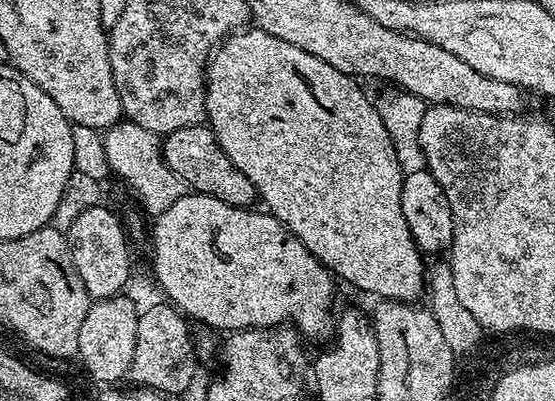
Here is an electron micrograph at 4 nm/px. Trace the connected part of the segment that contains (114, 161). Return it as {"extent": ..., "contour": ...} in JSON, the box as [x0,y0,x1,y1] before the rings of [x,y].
{"extent":[104,120,187,213],"contour":[[[122,120],[104,132],[104,151],[110,170],[118,175],[139,195],[140,201],[152,213],[168,210],[187,192],[183,180],[163,159],[162,136],[146,131],[129,120]]]}

